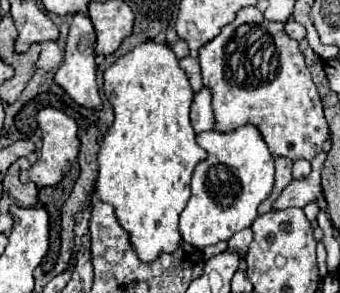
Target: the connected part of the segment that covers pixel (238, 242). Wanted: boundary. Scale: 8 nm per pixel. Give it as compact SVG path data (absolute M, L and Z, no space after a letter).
M249 228L241 230L241 232L235 232L231 238L229 238L229 250L239 250L239 252L247 252L247 246L251 244L253 240L253 232Z

